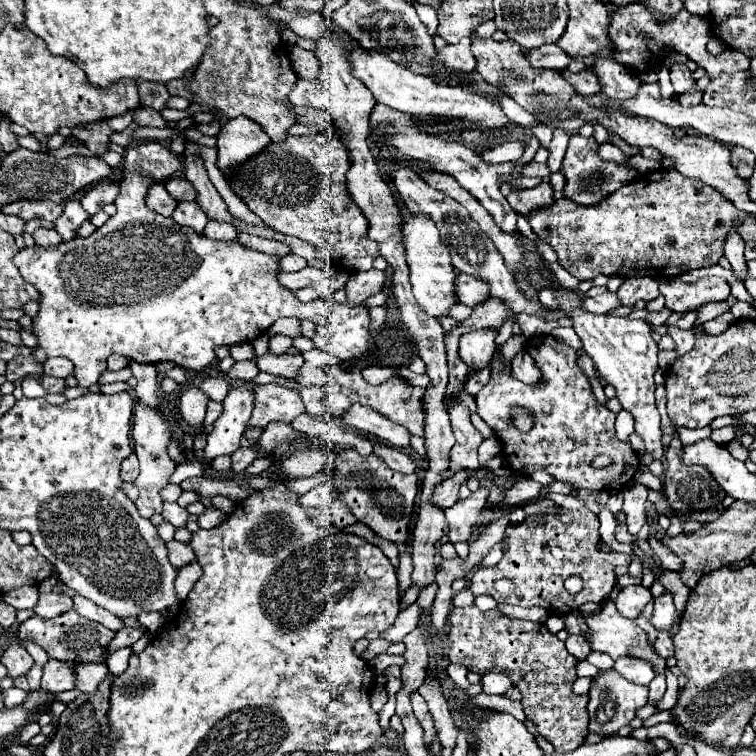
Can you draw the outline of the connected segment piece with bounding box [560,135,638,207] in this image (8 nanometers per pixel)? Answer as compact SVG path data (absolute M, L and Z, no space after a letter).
M582 135L570 137L560 171L566 177L566 185L562 189L564 197L588 207L600 203L600 199L606 199L608 195L612 195L612 191L620 189L624 183L630 183L632 179L638 177L638 171L634 167L626 167L624 163L614 163L614 161L604 161L598 155L596 139L588 139Z

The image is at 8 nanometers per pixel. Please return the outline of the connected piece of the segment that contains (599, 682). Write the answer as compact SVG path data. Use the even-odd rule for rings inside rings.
M600 671L592 679L592 687L588 693L588 713L590 713L590 731L596 733L616 733L620 727L628 725L634 719L634 711L648 703L648 687L640 687L636 683L628 683L616 671Z

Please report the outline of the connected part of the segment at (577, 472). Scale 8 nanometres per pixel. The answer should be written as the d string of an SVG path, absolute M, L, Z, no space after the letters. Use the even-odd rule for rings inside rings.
M540 335L540 339L529 340L526 351L542 369L540 387L520 383L511 375L511 363L497 354L490 365L490 381L474 397L480 409L480 417L488 423L488 427L494 429L496 437L502 443L506 465L514 473L522 475L530 475L532 471L546 471L554 479L574 487L576 491L620 491L636 475L640 459L630 443L618 441L614 429L616 415L596 401L588 377L576 363L576 351L570 345L556 341L552 335ZM512 405L522 405L534 413L536 423L528 433L520 433L510 423ZM600 453L612 457L614 465L594 469L590 463Z

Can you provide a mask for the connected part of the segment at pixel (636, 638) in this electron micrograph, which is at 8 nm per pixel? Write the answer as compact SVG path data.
M608 601L598 613L592 613L586 617L586 625L588 625L588 633L584 633L588 645L592 651L600 651L600 653L608 653L612 659L624 657L624 655L632 655L632 657L640 657L640 659L648 659L654 665L656 673L664 673L666 669L666 661L648 645L648 637L646 631L642 631L636 621L632 619L624 619L612 601Z

